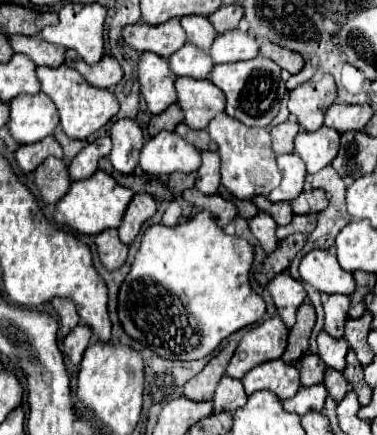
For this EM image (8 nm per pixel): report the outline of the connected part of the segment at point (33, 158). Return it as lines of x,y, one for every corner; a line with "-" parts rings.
46,137
32,145
20,145
16,151
16,161
18,161
18,167
22,173
32,173
50,155
64,159
62,147
58,145
58,141
54,137

